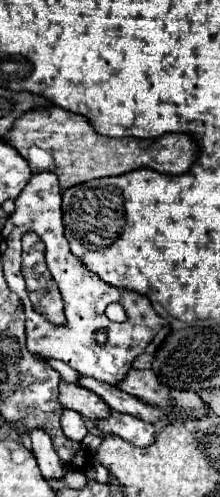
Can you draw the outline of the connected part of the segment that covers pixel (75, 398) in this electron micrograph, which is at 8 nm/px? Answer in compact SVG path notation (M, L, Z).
M60 381L60 403L88 419L104 419L110 415L110 407L104 403L104 399L78 383Z

